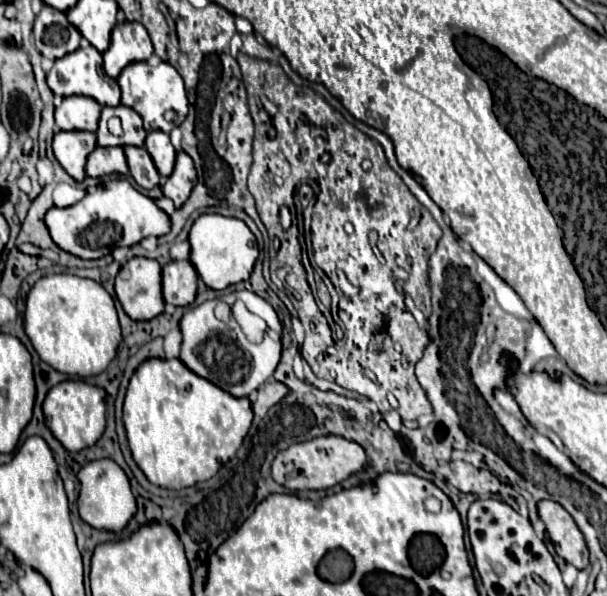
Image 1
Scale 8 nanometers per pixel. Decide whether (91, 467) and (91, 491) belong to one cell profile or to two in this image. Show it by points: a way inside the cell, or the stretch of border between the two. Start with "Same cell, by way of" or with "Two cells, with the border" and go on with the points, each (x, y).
Same cell, by way of (89, 479)

